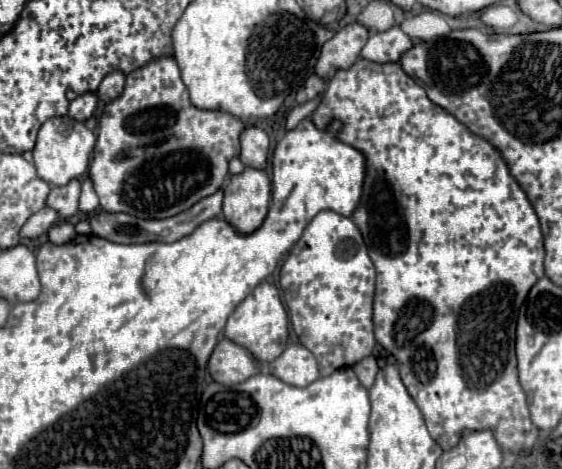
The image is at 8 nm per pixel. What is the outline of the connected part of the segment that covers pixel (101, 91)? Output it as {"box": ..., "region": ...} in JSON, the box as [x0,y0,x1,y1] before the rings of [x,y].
{"box":[97,71,125,103],"region":[[[113,71],[101,81],[101,85],[97,89],[97,97],[103,103],[111,103],[113,99],[117,99],[123,93],[123,89],[125,89],[125,75],[119,71]]]}

